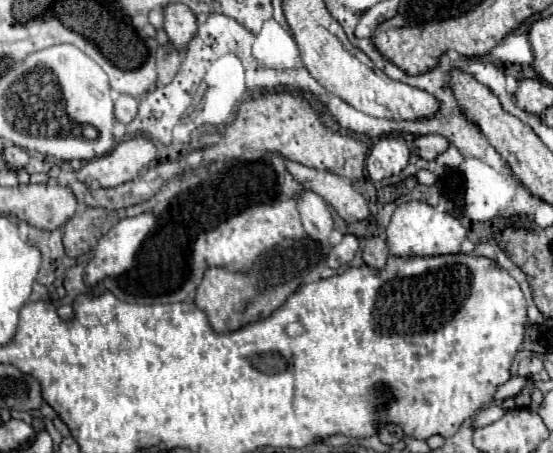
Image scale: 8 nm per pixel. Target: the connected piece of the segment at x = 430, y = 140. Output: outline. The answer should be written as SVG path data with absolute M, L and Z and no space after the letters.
M426 134L426 136L418 136L414 140L416 154L424 160L436 160L436 156L442 154L448 146L450 146L448 138L440 136L440 134Z

